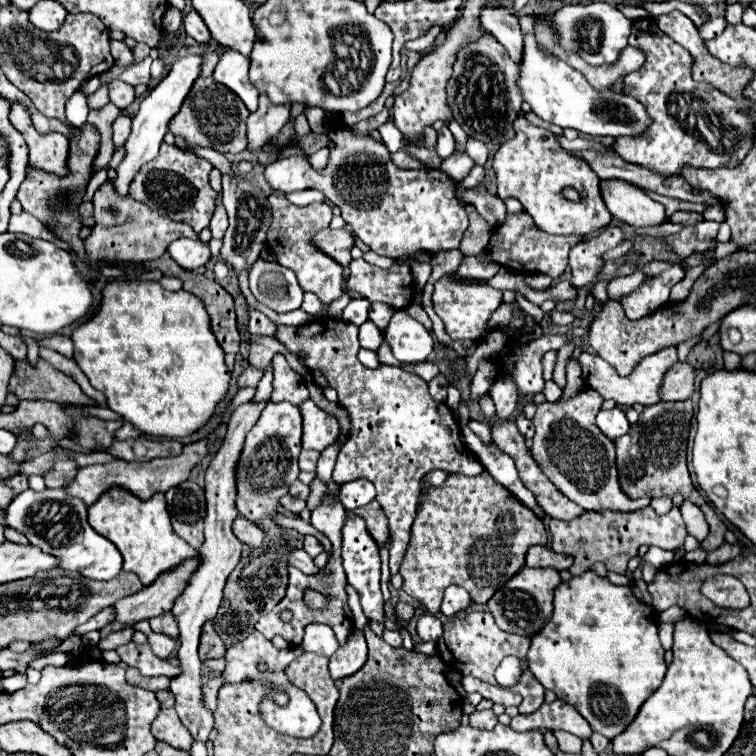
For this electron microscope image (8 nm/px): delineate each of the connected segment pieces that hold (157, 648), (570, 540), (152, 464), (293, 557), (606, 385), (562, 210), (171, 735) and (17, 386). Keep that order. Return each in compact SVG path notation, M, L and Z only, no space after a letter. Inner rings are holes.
M151 632L151 634L149 634L149 646L151 646L151 650L153 650L155 656L167 658L167 656L175 650L177 638L171 638L171 636L163 636L163 634Z
M651 506L635 512L611 512L611 510L583 512L579 518L569 522L551 520L549 530L551 530L551 548L555 552L571 554L575 558L573 574L587 572L595 562L603 562L607 570L625 574L627 562L637 554L641 544L659 546L663 550L677 550L679 546L683 546L687 536L683 518L679 514L679 508L675 506L665 516L655 514Z
M197 440L191 444L183 446L183 452L179 456L169 456L169 458L155 458L149 462L109 462L109 464L91 464L85 468L79 468L75 480L69 480L63 490L79 500L83 500L87 506L91 506L101 492L105 492L111 486L121 486L125 490L131 490L135 496L141 500L151 498L155 492L167 492L169 488L185 482L191 474L191 470L209 454L209 440Z
M287 548L285 556L287 556L287 562L289 562L291 566L299 568L299 570L305 572L305 574L317 574L317 572L319 572L319 568L313 564L313 558L311 558L305 550L299 550L299 548Z
M663 348L663 350L655 352L655 356L647 356L645 360L641 360L641 364L635 366L635 370L633 370L629 376L623 378L623 376L619 376L617 370L615 370L611 364L607 364L601 356L589 354L589 352L583 352L583 354L579 356L579 364L581 364L581 368L583 368L583 376L581 376L583 382L585 382L589 388L597 390L605 400L615 400L615 402L617 402L619 406L623 406L623 408L631 408L631 406L637 404L637 402L641 402L641 404L645 404L645 406L659 402L657 390L659 390L661 378L663 378L663 374L665 374L665 370L667 370L669 366L673 366L675 362L677 362L677 350L675 350L675 348Z
M523 114L515 118L515 136L499 146L493 156L493 170L497 176L499 198L517 198L525 212L533 216L537 228L547 234L593 234L611 222L611 214L601 198L599 176L579 160L579 156L567 152L557 142L557 136L545 128L537 128L525 120ZM573 186L581 194L581 202L569 202L561 190Z
M165 708L163 716L157 716L153 720L151 734L157 740L163 740L163 742L171 744L173 748L181 748L181 750L189 750L191 744L193 744L189 730L181 724L181 720L179 720L179 716L175 714L173 708Z
M43 358L37 364L29 360L15 360L15 372L9 380L9 392L19 400L53 400L59 404L85 404L95 402L83 394L79 384L67 374L55 370Z

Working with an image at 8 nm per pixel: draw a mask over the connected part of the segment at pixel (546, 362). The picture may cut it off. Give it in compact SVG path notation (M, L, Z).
M551 350L543 356L543 376L545 380L551 380L553 378L553 368L557 364L557 350Z

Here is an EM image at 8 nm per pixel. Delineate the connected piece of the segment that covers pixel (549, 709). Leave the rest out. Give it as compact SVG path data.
M555 700L551 704L543 702L539 710L531 712L531 714L519 714L511 720L511 728L515 732L525 732L530 730L567 730L571 734L582 740L589 739L593 730L589 726L589 722L567 702L563 700Z

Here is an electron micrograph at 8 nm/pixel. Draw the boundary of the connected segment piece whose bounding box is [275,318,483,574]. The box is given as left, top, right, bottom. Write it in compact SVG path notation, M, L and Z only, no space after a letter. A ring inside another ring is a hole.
M323 318L319 320L321 328L317 334L305 338L301 328L297 326L283 326L277 324L275 338L291 352L299 354L305 362L305 366L311 370L313 378L325 380L325 386L331 386L339 394L339 404L349 412L351 420L351 432L347 436L347 442L343 444L335 470L333 470L333 480L337 484L349 482L349 478L367 478L369 482L375 484L377 488L377 502L381 504L383 512L387 514L389 520L389 532L393 536L393 544L389 550L389 568L391 574L399 572L401 558L405 554L405 548L409 544L409 532L411 524L417 514L417 504L419 504L419 480L431 472L441 468L449 473L458 473L465 476L477 476L483 472L481 462L473 452L467 450L467 446L461 442L461 430L457 424L457 418L453 412L447 410L445 404L437 404L429 392L427 392L427 382L403 368L365 368L357 360L359 352L359 340L357 340L357 326L345 324L335 318Z

